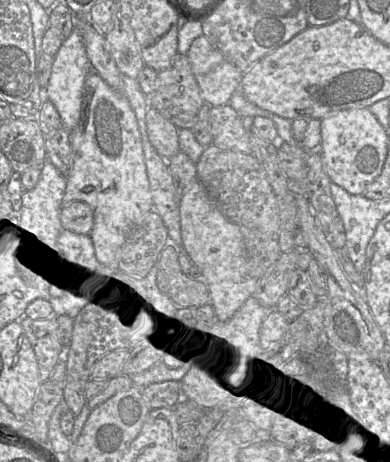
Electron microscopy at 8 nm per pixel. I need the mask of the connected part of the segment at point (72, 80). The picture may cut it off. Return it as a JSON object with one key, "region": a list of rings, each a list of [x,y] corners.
{"region":[[[76,27],[72,31],[71,35],[65,41],[63,41],[59,51],[57,52],[56,56],[53,58],[51,75],[48,84],[45,88],[41,88],[39,86],[36,78],[36,68],[35,68],[35,76],[33,77],[33,89],[29,98],[29,103],[31,104],[33,109],[33,118],[34,115],[36,115],[36,113],[39,112],[39,109],[43,104],[43,102],[49,101],[55,106],[56,110],[58,111],[62,127],[65,128],[69,133],[72,132],[80,121],[85,80],[91,71],[92,68],[86,53],[81,30]]]}

